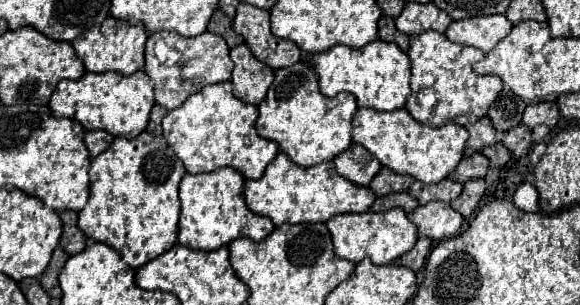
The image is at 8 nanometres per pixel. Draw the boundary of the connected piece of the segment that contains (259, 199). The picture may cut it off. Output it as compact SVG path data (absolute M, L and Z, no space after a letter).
M282 152L274 158L274 162L270 162L270 166L266 166L260 180L244 182L246 206L258 216L268 216L274 226L328 222L336 214L366 212L372 206L374 198L376 194L370 188L352 184L350 180L342 178L334 170L334 162L322 162L310 168L300 168L298 164L290 162Z

